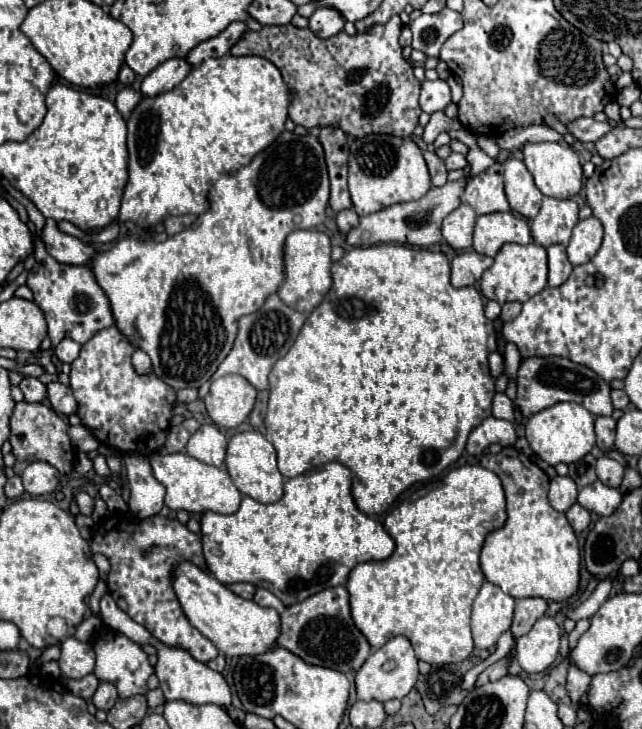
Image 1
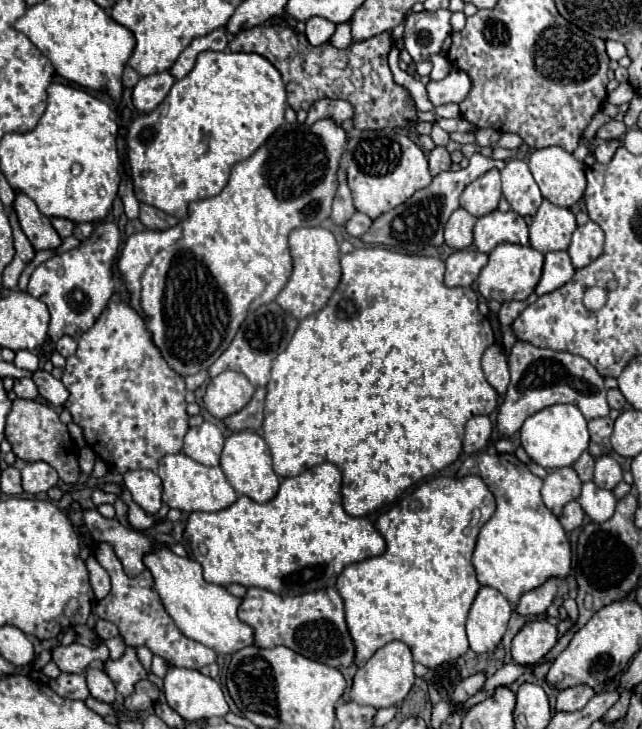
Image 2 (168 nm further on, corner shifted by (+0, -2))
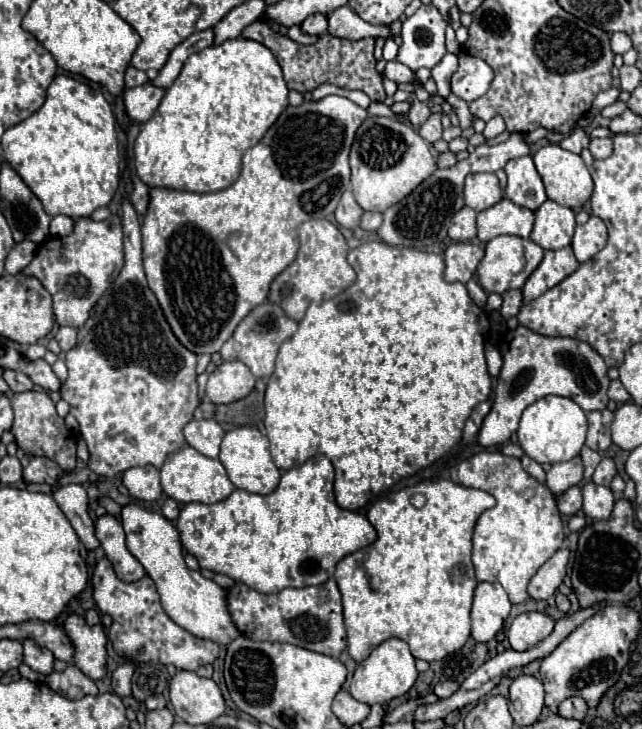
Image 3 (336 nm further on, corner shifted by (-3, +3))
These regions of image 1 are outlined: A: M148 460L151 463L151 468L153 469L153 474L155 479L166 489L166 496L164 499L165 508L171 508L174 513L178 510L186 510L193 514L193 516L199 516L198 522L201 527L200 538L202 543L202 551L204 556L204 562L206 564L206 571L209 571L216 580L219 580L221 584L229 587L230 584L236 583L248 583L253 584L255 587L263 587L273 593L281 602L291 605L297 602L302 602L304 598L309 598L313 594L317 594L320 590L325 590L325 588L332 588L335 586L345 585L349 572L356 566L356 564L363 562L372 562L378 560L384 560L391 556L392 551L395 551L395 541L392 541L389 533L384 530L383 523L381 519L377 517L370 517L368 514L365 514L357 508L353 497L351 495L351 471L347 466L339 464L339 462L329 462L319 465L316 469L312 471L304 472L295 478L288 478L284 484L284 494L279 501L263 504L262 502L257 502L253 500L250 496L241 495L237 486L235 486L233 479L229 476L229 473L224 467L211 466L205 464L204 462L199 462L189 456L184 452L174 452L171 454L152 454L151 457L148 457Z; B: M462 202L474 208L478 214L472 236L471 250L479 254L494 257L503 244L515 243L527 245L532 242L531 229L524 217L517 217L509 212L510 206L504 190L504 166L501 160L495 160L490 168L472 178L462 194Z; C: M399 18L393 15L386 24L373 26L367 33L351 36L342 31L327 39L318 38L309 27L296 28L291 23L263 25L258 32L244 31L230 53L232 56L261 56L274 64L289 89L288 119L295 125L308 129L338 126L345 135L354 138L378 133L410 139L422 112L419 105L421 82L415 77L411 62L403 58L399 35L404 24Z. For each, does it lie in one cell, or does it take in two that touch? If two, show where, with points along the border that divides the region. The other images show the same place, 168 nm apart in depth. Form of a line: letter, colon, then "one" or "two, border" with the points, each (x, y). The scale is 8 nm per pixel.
A: two, border (242, 495), (238, 507), (231, 513), (225, 514), (208, 510), (199, 516)
B: two, border (508, 212), (493, 211), (478, 215)
C: one

